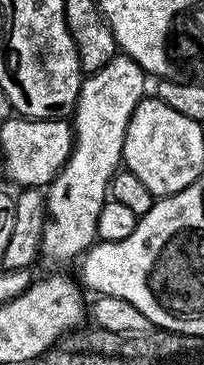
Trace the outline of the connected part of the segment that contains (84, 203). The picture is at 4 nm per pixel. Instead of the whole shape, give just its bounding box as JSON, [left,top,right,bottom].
[40,55,147,262]

